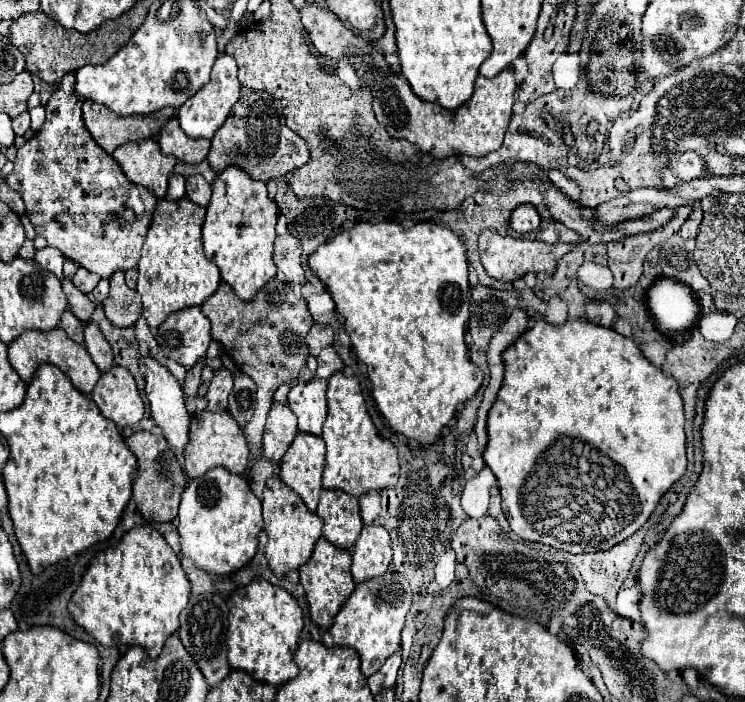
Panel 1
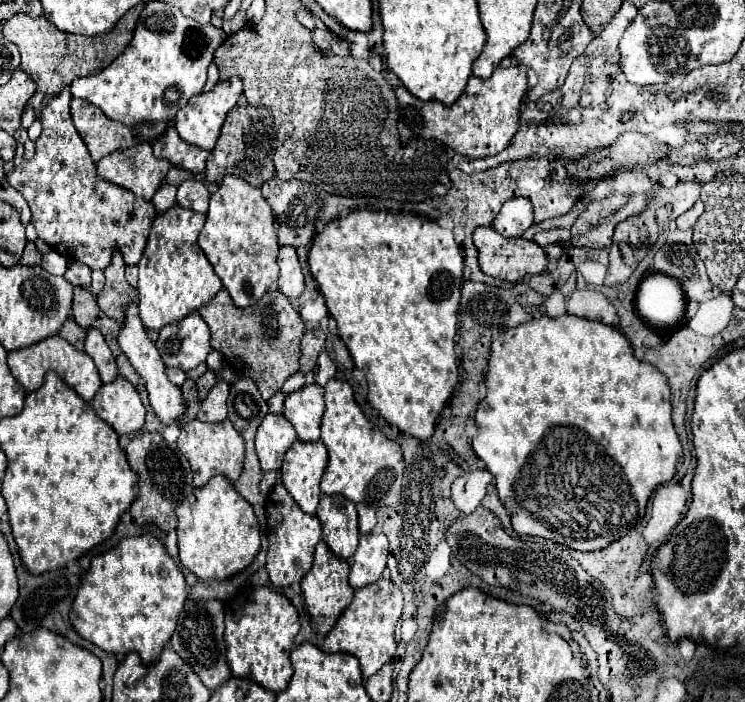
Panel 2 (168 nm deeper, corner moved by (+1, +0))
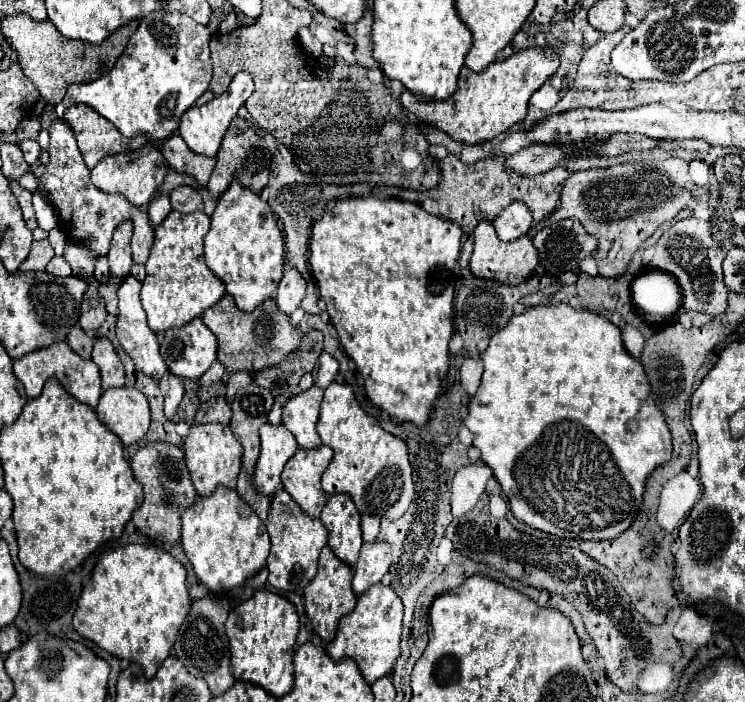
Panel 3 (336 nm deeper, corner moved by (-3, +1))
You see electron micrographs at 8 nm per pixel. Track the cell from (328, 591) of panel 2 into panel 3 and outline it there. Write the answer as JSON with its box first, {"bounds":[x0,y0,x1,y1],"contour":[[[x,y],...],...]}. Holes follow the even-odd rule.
{"bounds":[304,547,356,643],"contour":[[[324,547],[320,551],[318,573],[310,581],[310,585],[304,589],[304,605],[306,605],[306,615],[308,615],[316,635],[320,635],[320,639],[326,641],[326,643],[330,643],[334,639],[340,619],[344,615],[348,615],[354,609],[354,605],[356,605],[356,595],[354,595],[354,591],[350,587],[352,575],[354,575],[352,567],[342,563],[328,547]]]}

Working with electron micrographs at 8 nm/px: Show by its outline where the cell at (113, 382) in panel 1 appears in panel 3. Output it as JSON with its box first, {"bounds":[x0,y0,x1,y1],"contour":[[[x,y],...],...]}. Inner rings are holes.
{"bounds":[96,387,150,447],"contour":[[[132,387],[106,389],[96,407],[96,415],[126,447],[140,441],[150,427],[148,401]]]}

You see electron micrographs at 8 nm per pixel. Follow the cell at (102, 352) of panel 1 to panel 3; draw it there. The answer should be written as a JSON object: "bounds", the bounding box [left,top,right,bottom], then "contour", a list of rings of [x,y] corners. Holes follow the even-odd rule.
{"bounds":[92,339,124,389],"contour":[[[98,339],[92,349],[92,361],[98,365],[102,375],[102,389],[124,387],[124,367],[108,339]]]}

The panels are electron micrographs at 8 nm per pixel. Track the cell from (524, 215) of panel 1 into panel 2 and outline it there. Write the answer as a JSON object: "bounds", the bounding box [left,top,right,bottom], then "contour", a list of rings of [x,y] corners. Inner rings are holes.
{"bounds":[494,198,534,238],"contour":[[[528,198],[508,200],[494,220],[494,230],[504,238],[518,238],[534,224],[532,202]]]}

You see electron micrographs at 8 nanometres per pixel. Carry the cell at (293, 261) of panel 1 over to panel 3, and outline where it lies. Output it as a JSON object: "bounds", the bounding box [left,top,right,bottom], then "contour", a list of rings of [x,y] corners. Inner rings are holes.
{"bounds":[276,263,306,315],"contour":[[[286,263],[284,277],[278,283],[278,293],[276,293],[278,309],[286,315],[292,315],[298,309],[300,301],[304,299],[304,293],[306,293],[306,281],[302,279],[296,267]]]}

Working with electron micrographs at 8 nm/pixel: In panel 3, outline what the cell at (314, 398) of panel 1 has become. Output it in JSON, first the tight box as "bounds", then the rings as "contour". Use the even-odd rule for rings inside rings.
{"bounds":[282,385,322,449],"contour":[[[312,385],[308,391],[294,395],[284,405],[282,425],[296,437],[296,443],[302,449],[314,449],[322,445],[322,439],[318,437],[316,431],[320,403],[322,403],[322,389]]]}

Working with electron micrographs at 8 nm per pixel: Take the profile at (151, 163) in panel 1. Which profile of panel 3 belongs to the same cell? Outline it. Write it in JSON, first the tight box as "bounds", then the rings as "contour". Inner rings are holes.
{"bounds":[90,143,168,205],"contour":[[[146,143],[142,145],[138,151],[132,151],[132,153],[118,153],[118,155],[110,155],[110,157],[104,157],[92,171],[90,171],[90,177],[92,177],[92,183],[104,191],[104,193],[118,193],[118,195],[124,195],[132,205],[148,205],[150,199],[156,195],[156,191],[160,189],[166,173],[168,173],[168,163],[164,159],[164,155],[152,145],[152,143]]]}

